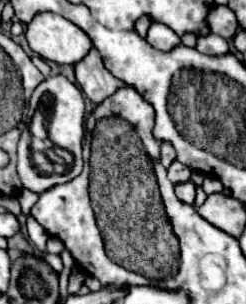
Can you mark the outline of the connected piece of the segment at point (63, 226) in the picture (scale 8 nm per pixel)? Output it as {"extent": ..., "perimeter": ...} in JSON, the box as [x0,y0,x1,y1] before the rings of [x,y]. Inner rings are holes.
{"extent":[31,171,141,287],"perimeter":[[[87,171],[85,175],[79,175],[77,179],[63,183],[61,187],[51,187],[49,191],[43,191],[39,195],[39,201],[33,205],[31,215],[45,227],[45,231],[51,237],[57,237],[63,241],[65,249],[71,253],[71,257],[75,259],[75,265],[87,275],[99,279],[101,287],[107,285],[119,285],[119,287],[131,287],[131,285],[141,285],[141,275],[133,275],[131,271],[125,271],[123,267],[117,267],[103,249],[103,241],[93,217],[93,209],[89,205],[89,177]]]}

